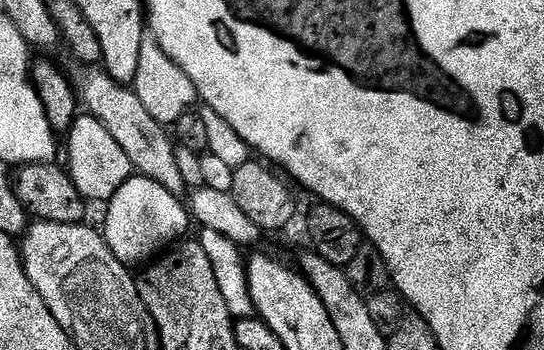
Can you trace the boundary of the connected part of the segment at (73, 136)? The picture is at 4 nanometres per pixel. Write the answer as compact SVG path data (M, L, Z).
M88 115L78 116L68 131L67 140L69 140L67 172L86 202L109 202L115 195L115 191L119 191L119 187L123 187L127 178L134 176L135 170L127 159L127 151L123 151L123 147L119 147L119 143L115 143L111 131L107 131L107 127L103 127L103 123L99 123L99 119Z

